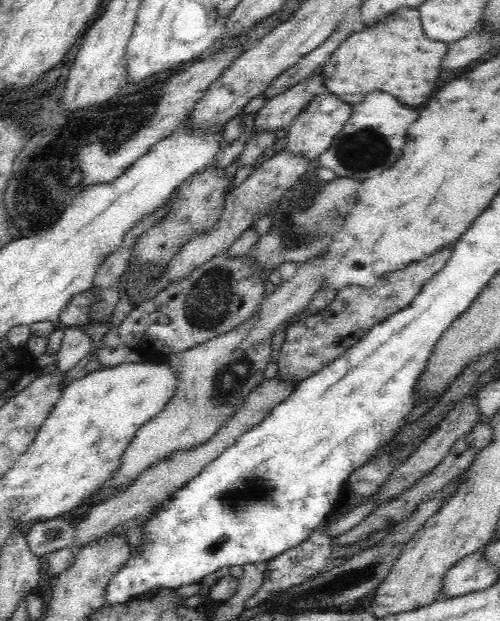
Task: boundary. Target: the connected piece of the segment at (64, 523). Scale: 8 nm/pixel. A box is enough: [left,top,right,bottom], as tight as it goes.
[26,517,74,557]

